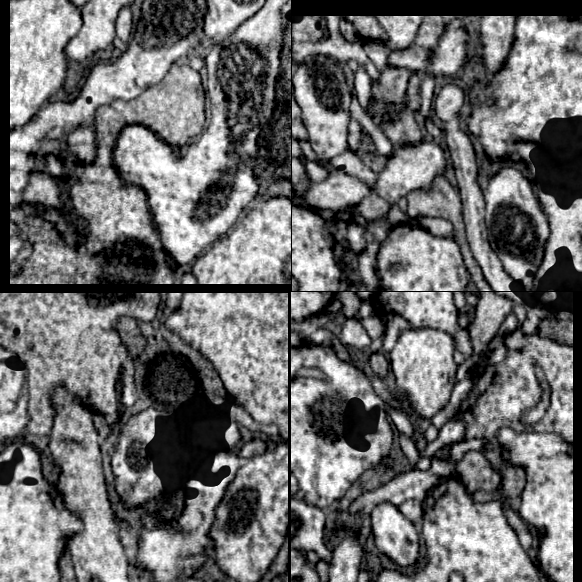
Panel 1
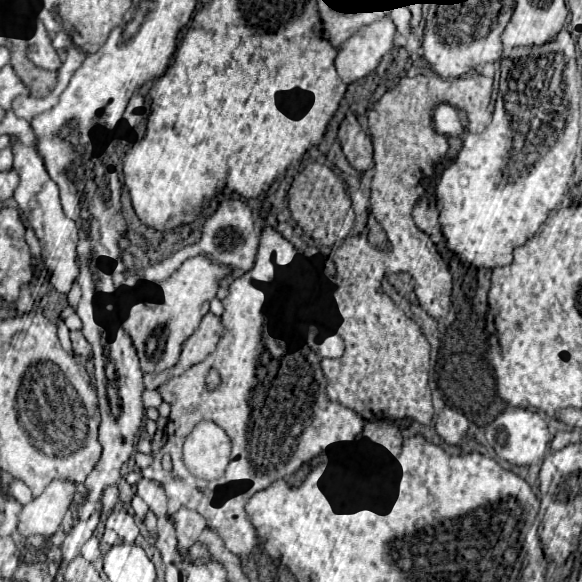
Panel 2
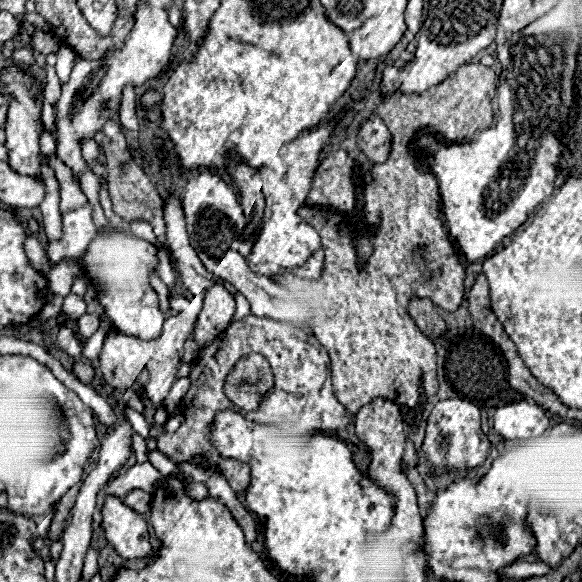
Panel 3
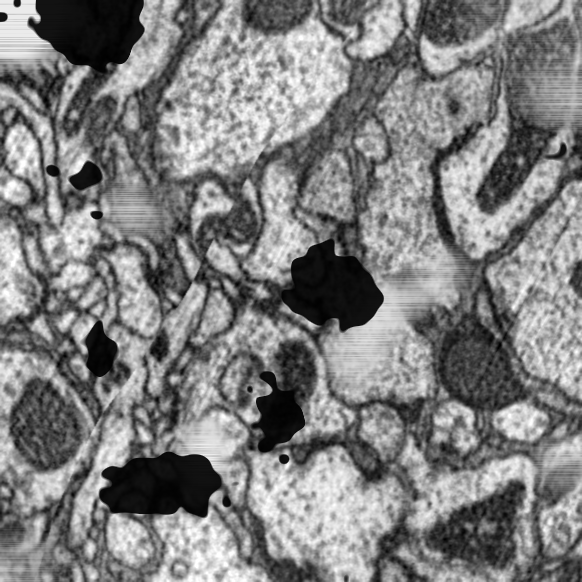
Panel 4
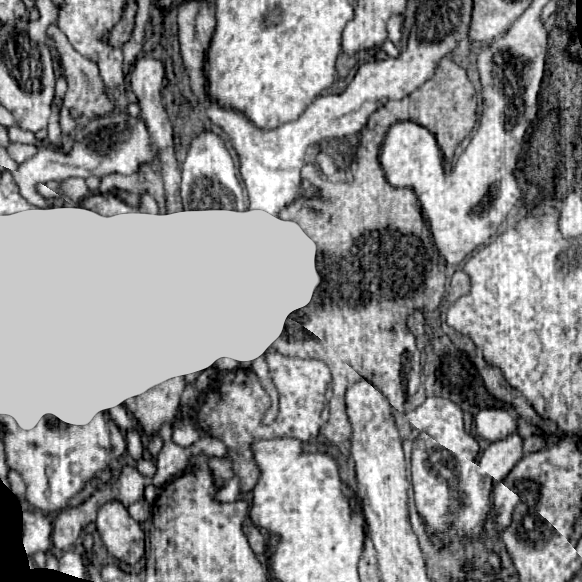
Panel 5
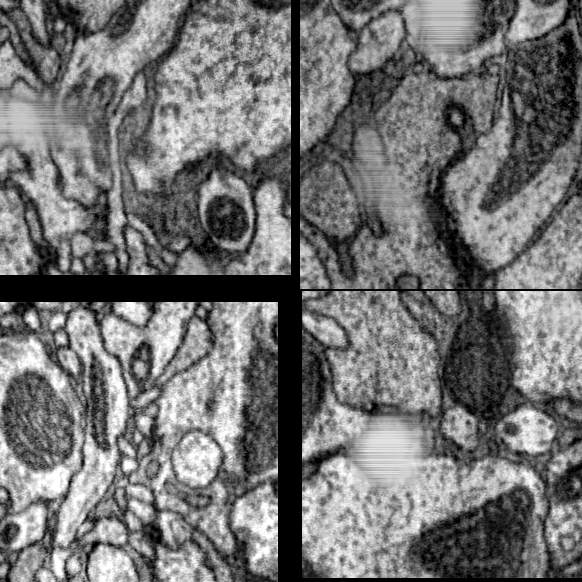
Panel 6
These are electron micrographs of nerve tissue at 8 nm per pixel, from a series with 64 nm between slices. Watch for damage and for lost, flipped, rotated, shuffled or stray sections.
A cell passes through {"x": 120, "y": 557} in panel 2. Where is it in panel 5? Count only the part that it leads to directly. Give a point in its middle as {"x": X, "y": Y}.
{"x": 123, "y": 537}

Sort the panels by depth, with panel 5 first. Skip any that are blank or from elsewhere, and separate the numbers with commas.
5, 1, 3, 4, 6, 2

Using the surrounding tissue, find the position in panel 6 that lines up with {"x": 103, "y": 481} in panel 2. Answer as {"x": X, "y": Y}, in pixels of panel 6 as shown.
{"x": 89, "y": 492}

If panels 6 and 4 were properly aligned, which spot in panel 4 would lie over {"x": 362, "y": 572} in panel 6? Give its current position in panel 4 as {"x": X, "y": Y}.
{"x": 358, "y": 564}

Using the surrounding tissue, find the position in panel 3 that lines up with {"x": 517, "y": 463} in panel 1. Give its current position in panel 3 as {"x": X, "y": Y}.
{"x": 244, "y": 450}

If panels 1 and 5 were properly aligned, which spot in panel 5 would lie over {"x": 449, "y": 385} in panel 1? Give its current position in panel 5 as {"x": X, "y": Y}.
{"x": 177, "y": 391}

